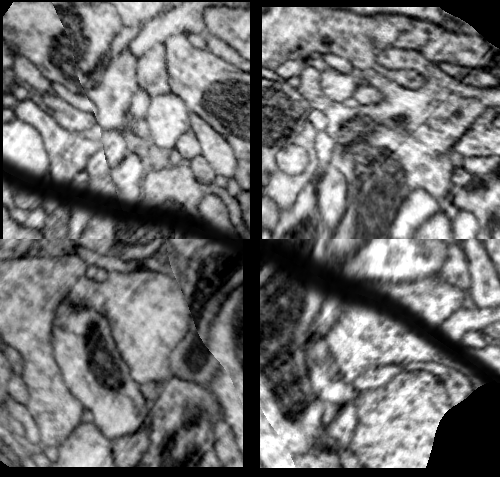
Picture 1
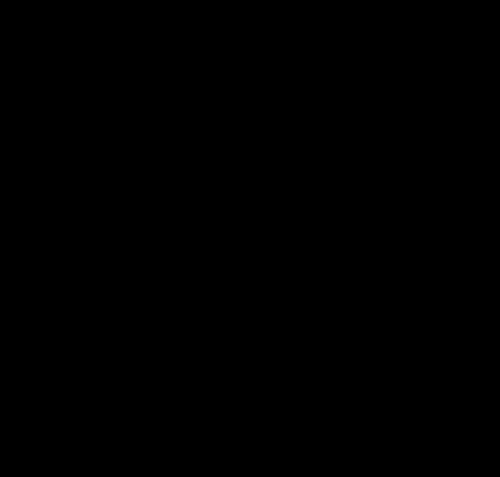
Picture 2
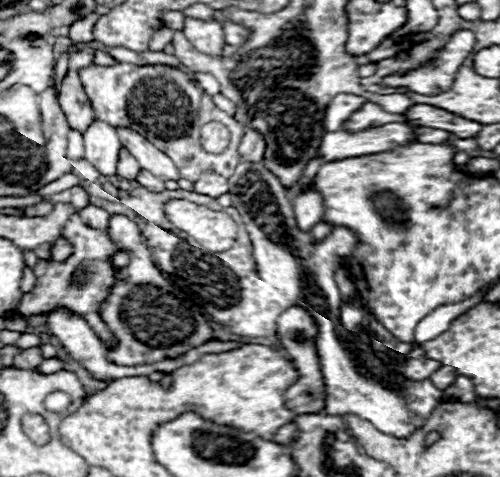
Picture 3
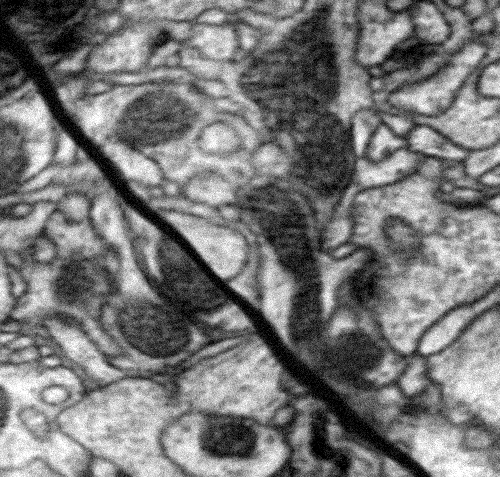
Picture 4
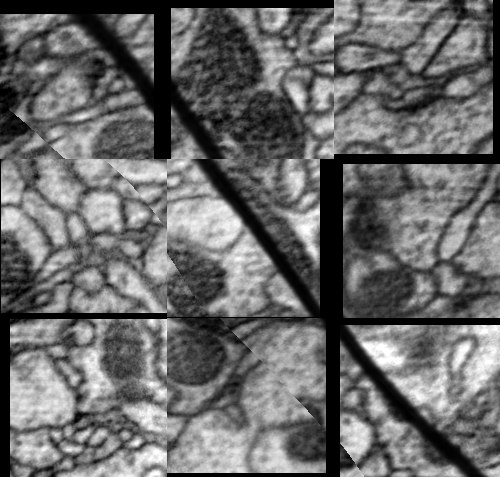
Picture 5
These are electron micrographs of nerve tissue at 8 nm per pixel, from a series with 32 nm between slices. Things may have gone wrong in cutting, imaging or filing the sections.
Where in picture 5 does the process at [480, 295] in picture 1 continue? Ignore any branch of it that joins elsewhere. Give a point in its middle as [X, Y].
[349, 59]

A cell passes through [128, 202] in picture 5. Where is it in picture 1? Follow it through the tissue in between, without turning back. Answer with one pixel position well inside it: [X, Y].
[187, 147]

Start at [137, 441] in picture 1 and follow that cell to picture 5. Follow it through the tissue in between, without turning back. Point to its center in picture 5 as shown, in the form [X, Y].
[377, 467]

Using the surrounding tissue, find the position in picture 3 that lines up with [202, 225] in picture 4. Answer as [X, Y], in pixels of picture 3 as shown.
[203, 211]

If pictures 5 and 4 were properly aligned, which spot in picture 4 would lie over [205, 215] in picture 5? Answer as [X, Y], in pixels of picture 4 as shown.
[203, 239]

